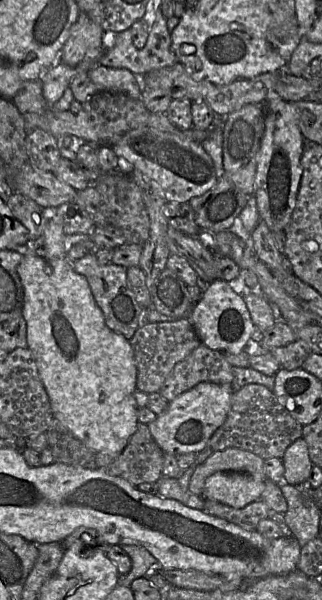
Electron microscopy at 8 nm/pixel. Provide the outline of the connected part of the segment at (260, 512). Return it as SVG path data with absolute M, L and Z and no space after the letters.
M204 499L204 511L210 515L225 519L245 530L256 530L258 523L268 517L270 507L259 499L242 508L233 508L221 502Z

